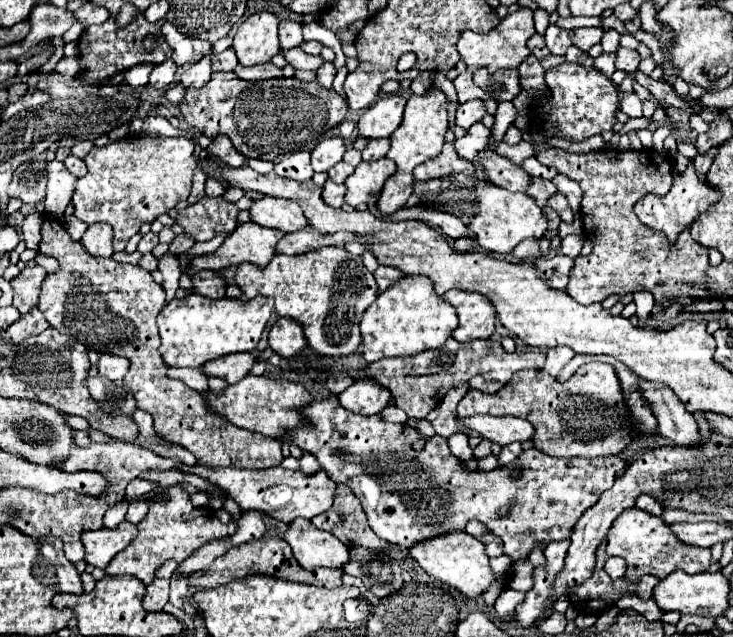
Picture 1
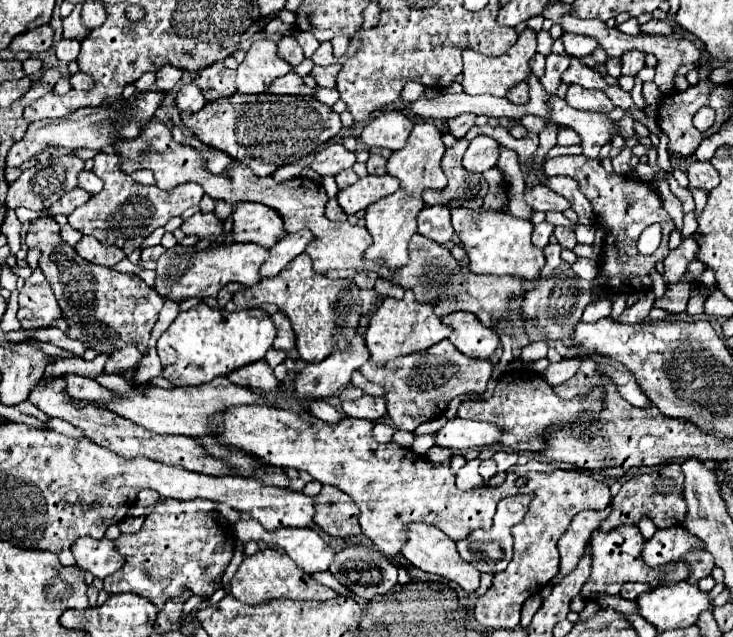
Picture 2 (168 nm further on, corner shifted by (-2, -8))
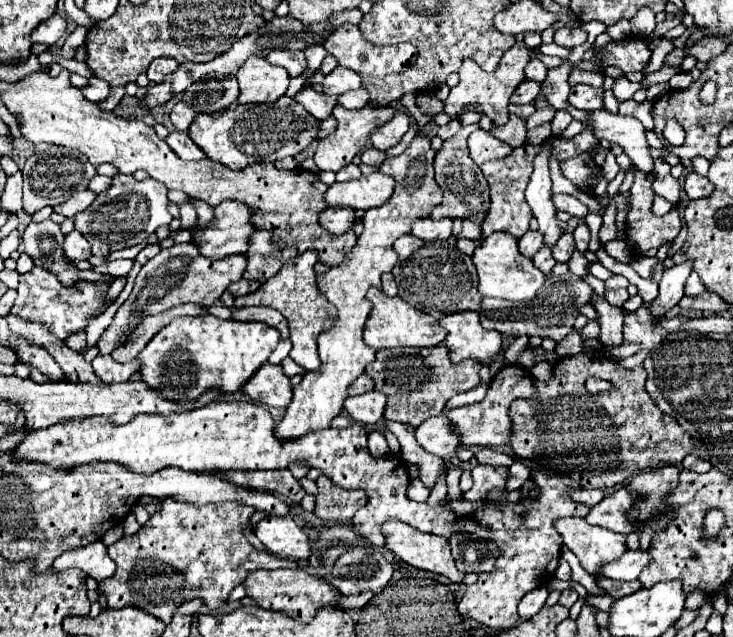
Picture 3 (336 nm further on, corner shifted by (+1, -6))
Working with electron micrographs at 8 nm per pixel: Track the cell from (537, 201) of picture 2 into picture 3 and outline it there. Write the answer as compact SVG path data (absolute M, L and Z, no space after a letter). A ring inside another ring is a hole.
M553 194L553 196L551 196L551 202L553 202L553 206L555 206L557 210L563 210L563 212L567 212L567 214L571 214L571 216L585 218L585 214L587 214L587 206L581 204L577 198L569 196L569 194Z

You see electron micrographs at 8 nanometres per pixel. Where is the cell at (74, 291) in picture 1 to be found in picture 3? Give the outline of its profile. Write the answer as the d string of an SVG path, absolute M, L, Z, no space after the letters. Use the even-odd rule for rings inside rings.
M53 220L31 222L23 232L23 246L25 252L33 258L35 266L41 266L57 276L63 286L75 286L81 282L79 270L63 252L65 234L61 232L59 224Z

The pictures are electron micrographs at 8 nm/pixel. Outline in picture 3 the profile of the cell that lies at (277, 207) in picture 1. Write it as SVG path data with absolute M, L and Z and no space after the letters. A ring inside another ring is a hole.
M221 202L221 206L215 206L213 220L203 230L193 232L193 242L209 258L245 254L251 236L257 232L251 218L253 212L247 204Z

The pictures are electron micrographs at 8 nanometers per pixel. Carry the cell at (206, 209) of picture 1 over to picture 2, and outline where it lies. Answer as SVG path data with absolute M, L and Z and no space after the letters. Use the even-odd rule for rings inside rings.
M196 212L180 228L186 236L198 236L198 238L204 240L204 238L210 238L210 236L220 236L224 224L212 212L208 212L208 214Z

